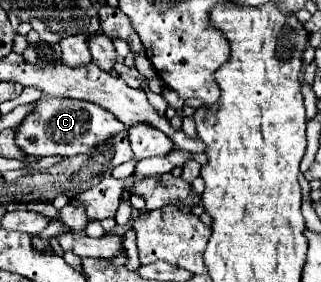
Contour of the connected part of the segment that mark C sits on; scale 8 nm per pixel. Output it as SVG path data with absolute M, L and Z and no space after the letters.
M40 97L36 101L36 111L32 111L18 129L18 145L34 157L44 155L60 155L60 157L74 157L80 153L92 151L96 145L108 141L116 133L122 133L124 125L112 117L100 105L92 105L88 101L74 101L74 99L52 99Z

